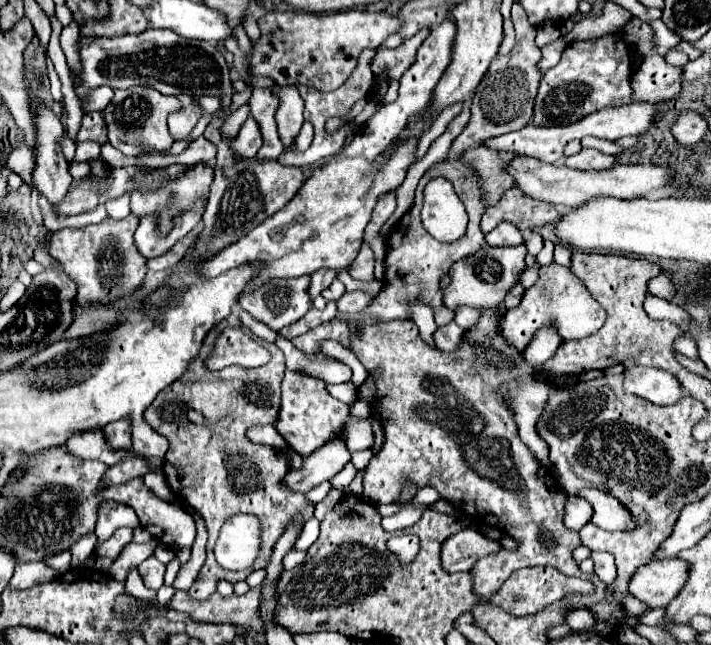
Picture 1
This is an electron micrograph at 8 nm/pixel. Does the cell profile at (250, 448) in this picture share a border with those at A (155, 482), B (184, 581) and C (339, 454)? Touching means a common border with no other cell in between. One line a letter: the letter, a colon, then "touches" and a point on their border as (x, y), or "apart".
A: touches (171, 490)
B: touches (205, 547)
C: touches (289, 486)

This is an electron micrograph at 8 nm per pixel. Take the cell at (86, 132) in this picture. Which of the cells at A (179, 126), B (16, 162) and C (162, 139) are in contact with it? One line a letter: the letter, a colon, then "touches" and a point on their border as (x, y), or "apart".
A: apart
B: apart
C: touches (105, 126)

